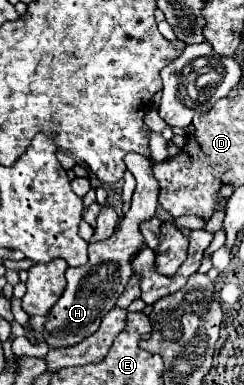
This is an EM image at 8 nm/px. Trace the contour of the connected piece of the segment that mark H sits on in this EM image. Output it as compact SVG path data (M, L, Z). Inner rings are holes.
M128 152L124 156L124 164L136 178L136 190L132 196L132 206L124 214L124 218L120 220L120 224L118 224L118 228L110 240L90 244L88 264L66 270L66 280L68 280L66 290L64 290L62 298L54 304L54 308L50 310L50 316L46 322L44 338L50 344L50 348L64 348L64 346L78 344L86 336L96 332L96 328L100 326L100 320L114 308L118 296L124 292L128 278L132 276L132 268L128 262L144 246L144 238L140 236L138 224L142 220L148 220L156 212L158 180L154 178L152 162L148 158L144 158L142 154ZM110 262L114 262L114 264L110 264Z

